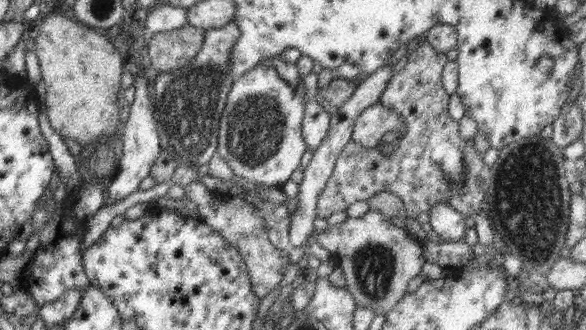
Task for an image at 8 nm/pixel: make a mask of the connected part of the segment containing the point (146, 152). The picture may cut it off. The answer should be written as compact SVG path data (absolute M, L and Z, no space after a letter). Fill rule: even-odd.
M138 74L134 77L135 99L130 107L130 117L126 121L123 129L122 143L124 148L120 160L115 163L114 171L107 178L106 202L120 201L130 193L138 190L142 181L150 175L150 169L154 161L158 159L158 154L162 152L160 139L157 135L157 120L152 117L152 107L150 107L150 95L146 88L146 77Z

